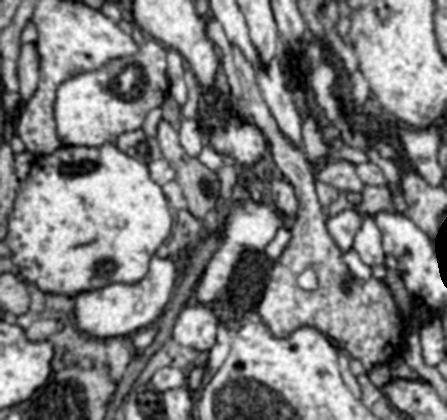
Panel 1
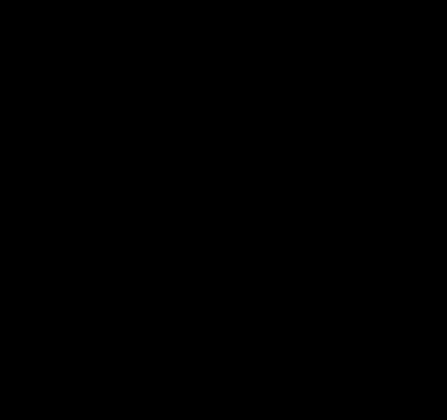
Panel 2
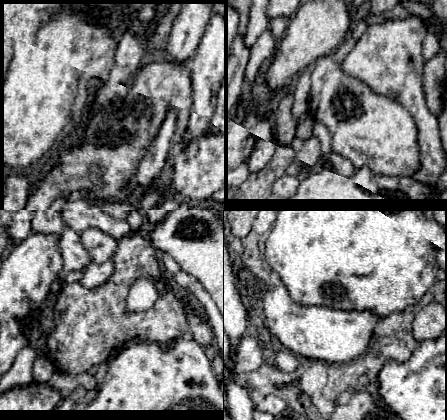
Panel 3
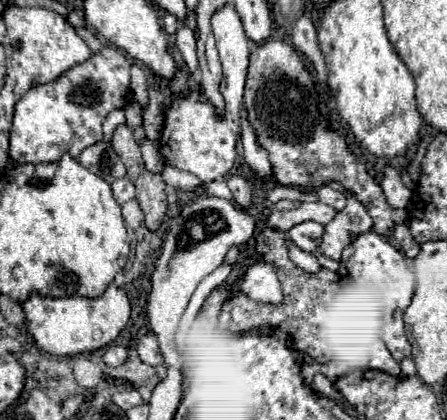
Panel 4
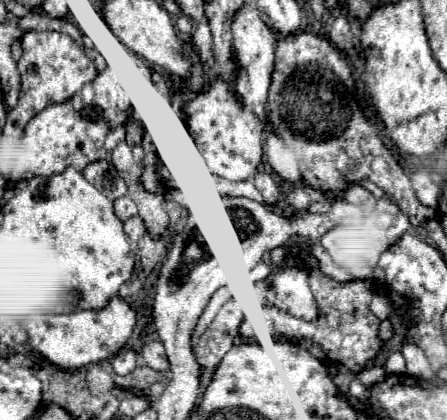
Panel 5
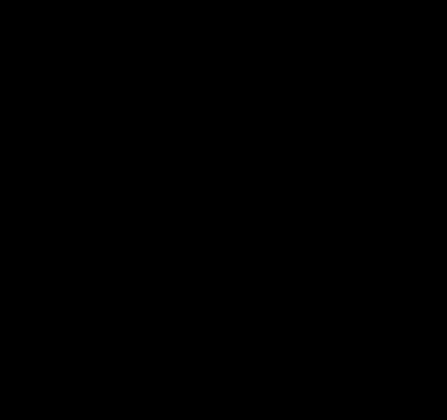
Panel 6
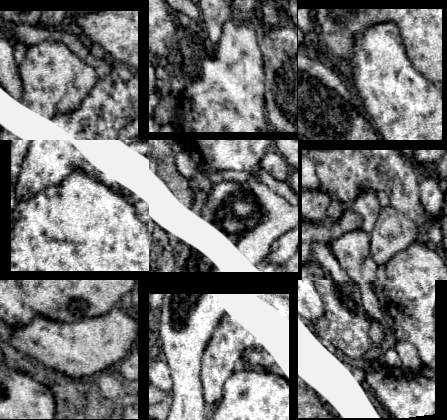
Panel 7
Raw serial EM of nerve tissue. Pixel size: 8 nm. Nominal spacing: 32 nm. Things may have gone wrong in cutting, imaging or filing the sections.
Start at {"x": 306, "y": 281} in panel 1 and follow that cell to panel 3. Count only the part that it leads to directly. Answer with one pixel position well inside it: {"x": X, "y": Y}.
{"x": 142, "y": 294}

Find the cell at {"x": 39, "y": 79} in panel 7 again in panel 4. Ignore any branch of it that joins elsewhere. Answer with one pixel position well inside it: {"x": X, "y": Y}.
{"x": 38, "y": 46}

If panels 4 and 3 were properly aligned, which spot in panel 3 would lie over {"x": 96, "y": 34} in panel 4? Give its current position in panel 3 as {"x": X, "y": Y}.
{"x": 341, "y": 45}

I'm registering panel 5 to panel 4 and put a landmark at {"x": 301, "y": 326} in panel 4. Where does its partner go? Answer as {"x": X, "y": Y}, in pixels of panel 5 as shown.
{"x": 334, "y": 338}

